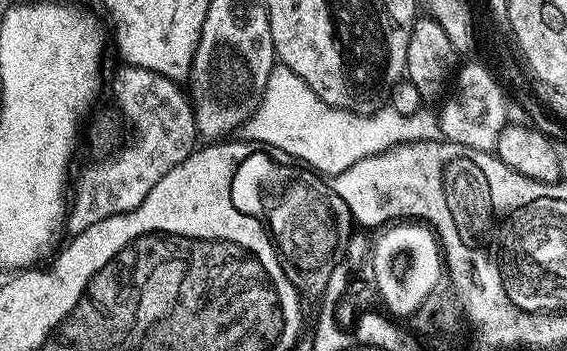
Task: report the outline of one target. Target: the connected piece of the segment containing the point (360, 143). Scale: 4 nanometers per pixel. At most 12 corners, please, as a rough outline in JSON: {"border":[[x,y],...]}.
{"border":[[291,69],[271,73],[252,142],[317,163],[410,137],[392,109],[358,117]]}

